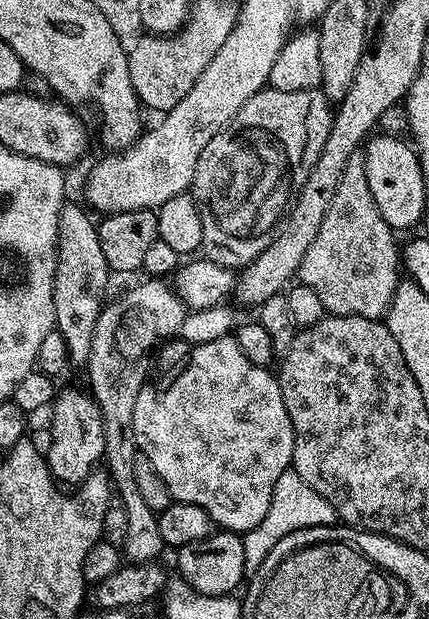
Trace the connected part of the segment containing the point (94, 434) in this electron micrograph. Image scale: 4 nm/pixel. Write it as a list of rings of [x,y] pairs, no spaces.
[[[88,389],[65,390],[56,395],[51,403],[53,419],[47,422],[51,432],[51,448],[47,455],[49,470],[54,479],[62,483],[77,484],[85,475],[92,473],[93,466],[102,461],[105,453],[105,421],[96,399]]]

